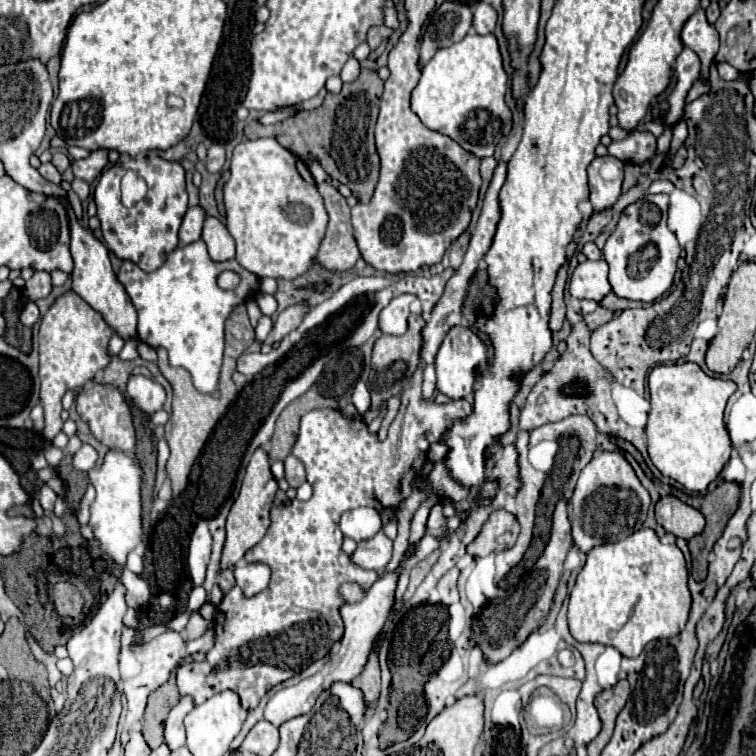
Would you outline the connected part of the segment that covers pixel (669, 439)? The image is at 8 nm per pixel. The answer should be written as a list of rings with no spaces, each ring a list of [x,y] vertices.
[[[695,362],[661,364],[655,366],[649,374],[649,390],[651,390],[651,412],[647,422],[647,448],[655,468],[663,476],[677,480],[691,492],[705,492],[707,486],[719,476],[721,468],[725,466],[731,454],[731,440],[723,422],[723,410],[729,396],[737,390],[735,382],[711,378]]]

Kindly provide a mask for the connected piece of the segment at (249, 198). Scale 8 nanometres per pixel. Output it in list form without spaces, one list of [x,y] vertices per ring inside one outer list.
[[[273,138],[245,140],[233,150],[231,158],[231,176],[223,184],[223,202],[225,202],[225,224],[229,234],[237,244],[237,262],[251,274],[263,278],[285,278],[293,280],[305,274],[313,266],[313,258],[321,246],[327,228],[327,212],[323,208],[323,198],[315,186],[315,180],[309,174],[305,162],[293,156]]]

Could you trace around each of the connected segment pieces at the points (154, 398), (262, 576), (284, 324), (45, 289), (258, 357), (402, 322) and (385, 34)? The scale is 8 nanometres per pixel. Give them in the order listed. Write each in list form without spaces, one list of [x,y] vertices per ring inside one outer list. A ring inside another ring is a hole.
[[[131,376],[127,384],[129,402],[145,416],[153,416],[165,404],[165,390],[155,380],[145,376]]]
[[[245,562],[245,564],[237,564],[235,568],[235,582],[245,596],[255,596],[263,592],[269,584],[269,576],[271,576],[269,566],[261,562],[253,562],[253,564]]]
[[[295,304],[295,306],[289,306],[287,310],[283,310],[283,312],[279,314],[279,318],[275,320],[273,330],[269,332],[267,340],[263,340],[263,344],[273,346],[273,344],[279,342],[285,334],[289,334],[291,330],[295,330],[295,328],[301,324],[301,320],[303,320],[303,316],[307,314],[307,310],[309,310],[307,304]]]
[[[35,272],[31,276],[31,280],[27,280],[25,284],[25,294],[31,300],[39,300],[39,298],[47,298],[51,294],[53,286],[51,286],[51,276],[47,272]]]
[[[275,350],[269,352],[269,354],[261,354],[261,352],[257,352],[257,354],[243,354],[243,356],[237,360],[237,370],[239,370],[241,374],[245,374],[245,376],[255,376],[255,374],[259,374],[263,368],[267,368],[269,364],[273,364],[277,358],[279,358],[279,356],[277,356]]]
[[[401,294],[397,298],[393,298],[383,312],[379,314],[379,328],[383,334],[405,334],[407,330],[407,318],[409,318],[409,304],[411,304],[411,296]]]
[[[381,25],[381,26],[374,26],[370,28],[367,34],[367,43],[371,50],[375,50],[380,43],[388,39],[393,33],[393,30]]]

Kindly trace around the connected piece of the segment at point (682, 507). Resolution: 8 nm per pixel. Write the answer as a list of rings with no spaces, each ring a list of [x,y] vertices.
[[[665,496],[655,504],[657,522],[671,534],[691,540],[705,528],[705,518],[699,510],[681,502],[675,496]]]

